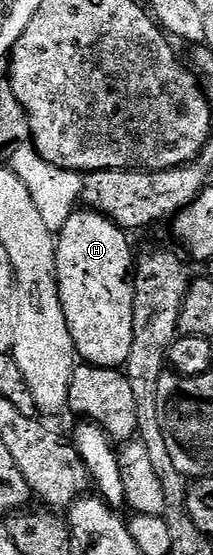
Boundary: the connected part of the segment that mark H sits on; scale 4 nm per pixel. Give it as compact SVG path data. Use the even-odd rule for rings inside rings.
M82 208L75 212L68 220L68 224L64 224L64 228L57 231L56 245L56 280L58 281L58 295L60 296L60 304L64 308L64 316L68 320L68 332L72 332L72 340L74 341L75 355L83 363L91 366L103 366L109 370L125 367L128 360L128 352L132 352L132 308L134 307L134 284L132 281L132 267L136 262L136 254L130 251L130 242L127 231L121 230L115 222L110 218L105 218L103 214L89 208Z

